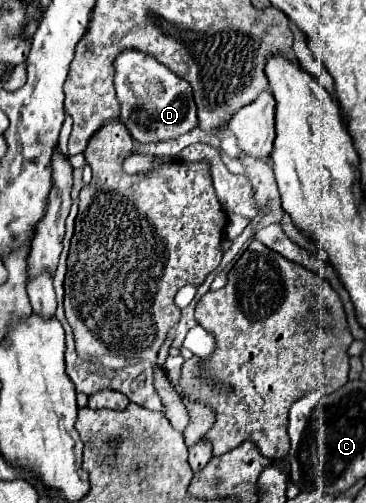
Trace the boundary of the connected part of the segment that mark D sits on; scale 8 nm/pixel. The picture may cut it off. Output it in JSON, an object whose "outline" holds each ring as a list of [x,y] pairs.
{"outline":[[[124,50],[116,62],[116,94],[122,104],[120,120],[130,130],[132,138],[142,144],[174,140],[198,126],[196,104],[192,98],[192,86],[178,78],[172,70],[160,64],[156,58],[146,56],[138,50]]]}

